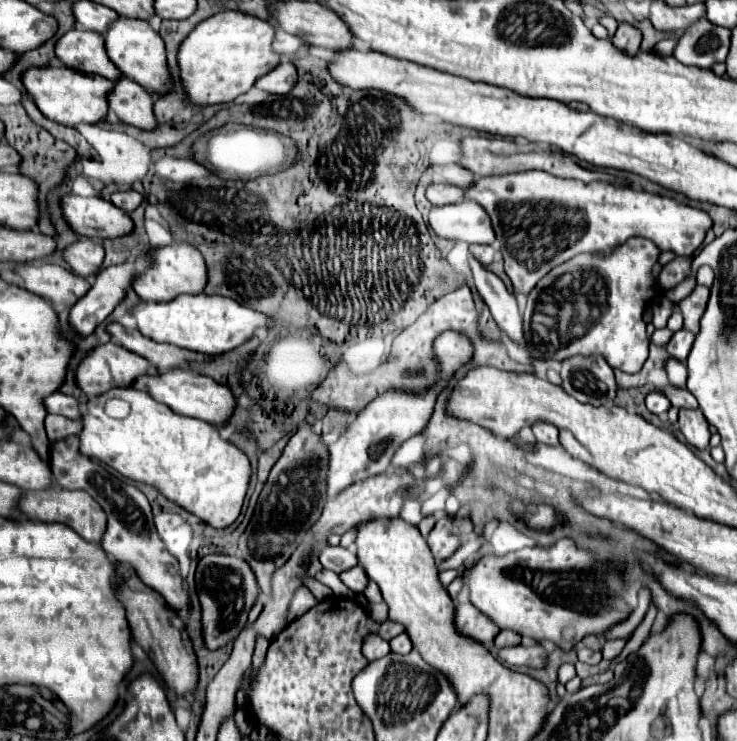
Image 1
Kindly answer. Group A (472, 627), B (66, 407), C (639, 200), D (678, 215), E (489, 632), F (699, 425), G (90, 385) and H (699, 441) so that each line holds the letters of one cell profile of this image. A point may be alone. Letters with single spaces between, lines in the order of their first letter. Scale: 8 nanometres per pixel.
A E
B
C D
F H
G

